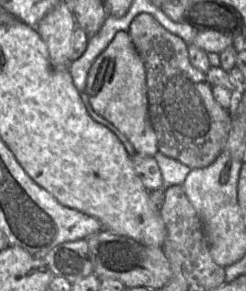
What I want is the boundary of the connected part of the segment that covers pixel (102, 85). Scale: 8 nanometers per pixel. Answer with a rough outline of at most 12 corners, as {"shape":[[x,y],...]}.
{"shape":[[128,32],[95,59],[85,91],[136,153],[159,150],[146,72]]}

